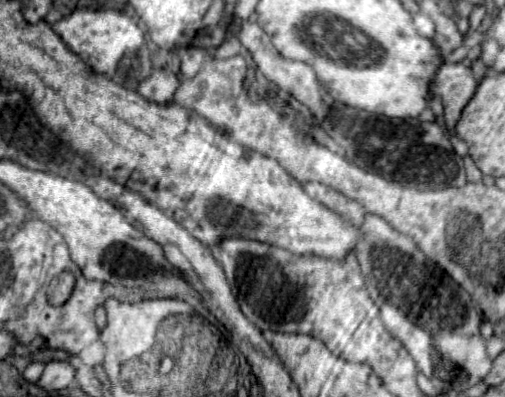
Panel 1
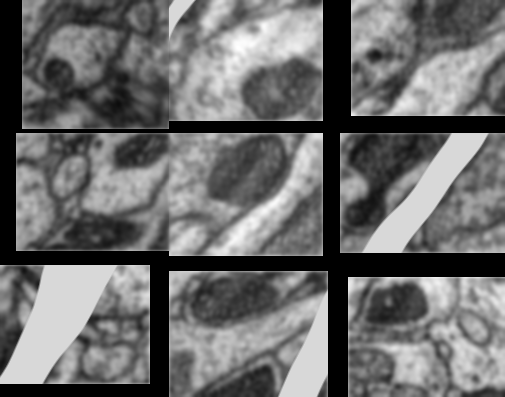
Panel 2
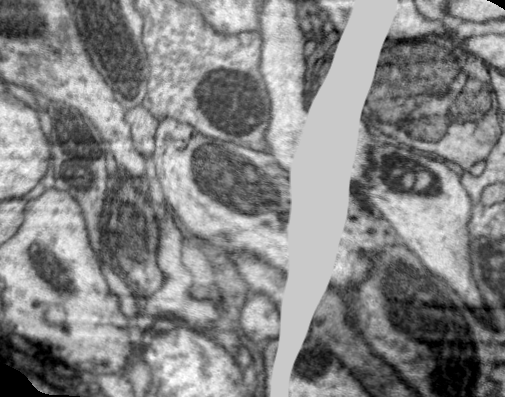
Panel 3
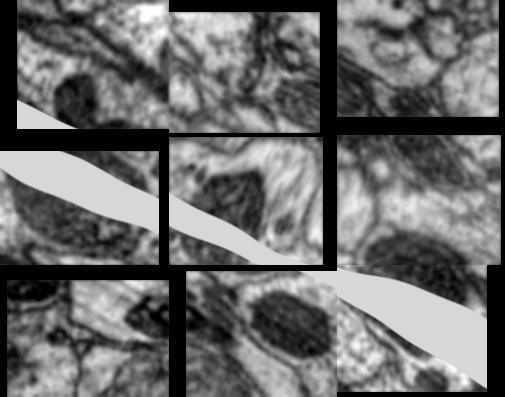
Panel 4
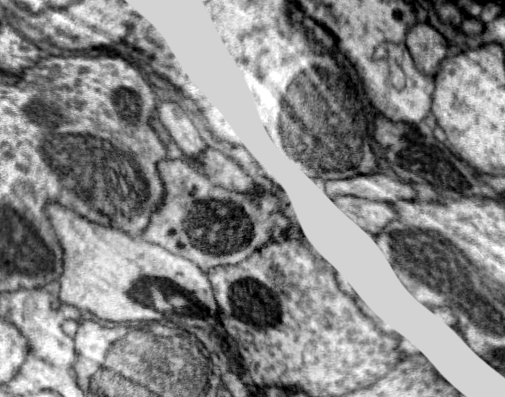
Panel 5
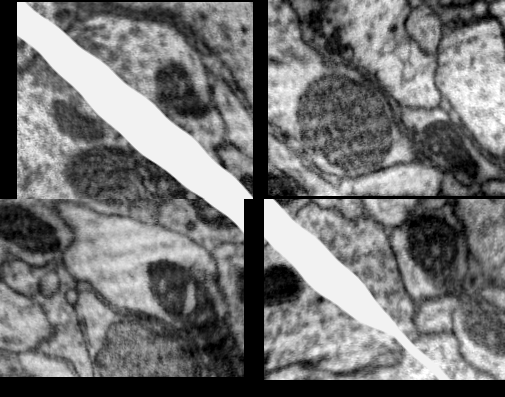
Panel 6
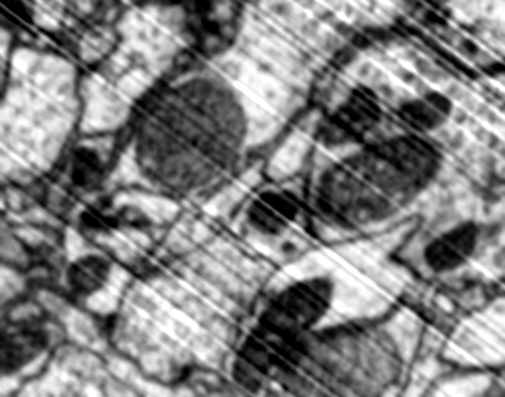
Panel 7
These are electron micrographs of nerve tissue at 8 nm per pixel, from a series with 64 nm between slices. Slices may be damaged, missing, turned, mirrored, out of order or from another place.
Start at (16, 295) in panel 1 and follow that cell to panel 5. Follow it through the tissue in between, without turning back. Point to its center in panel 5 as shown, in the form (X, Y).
(50, 364)

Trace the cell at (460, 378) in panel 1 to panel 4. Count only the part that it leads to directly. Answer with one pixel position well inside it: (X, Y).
(423, 357)

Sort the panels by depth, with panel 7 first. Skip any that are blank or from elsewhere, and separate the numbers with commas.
7, 6, 5, 4, 3, 2, 1

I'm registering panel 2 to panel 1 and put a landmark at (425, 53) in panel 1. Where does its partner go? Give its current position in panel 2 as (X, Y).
(96, 147)

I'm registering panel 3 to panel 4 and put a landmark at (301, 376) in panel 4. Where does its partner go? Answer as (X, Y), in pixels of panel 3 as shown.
(260, 63)

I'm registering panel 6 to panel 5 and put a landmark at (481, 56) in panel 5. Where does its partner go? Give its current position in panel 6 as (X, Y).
(481, 33)

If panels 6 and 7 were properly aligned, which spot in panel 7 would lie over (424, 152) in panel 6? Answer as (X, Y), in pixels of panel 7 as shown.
(107, 175)

